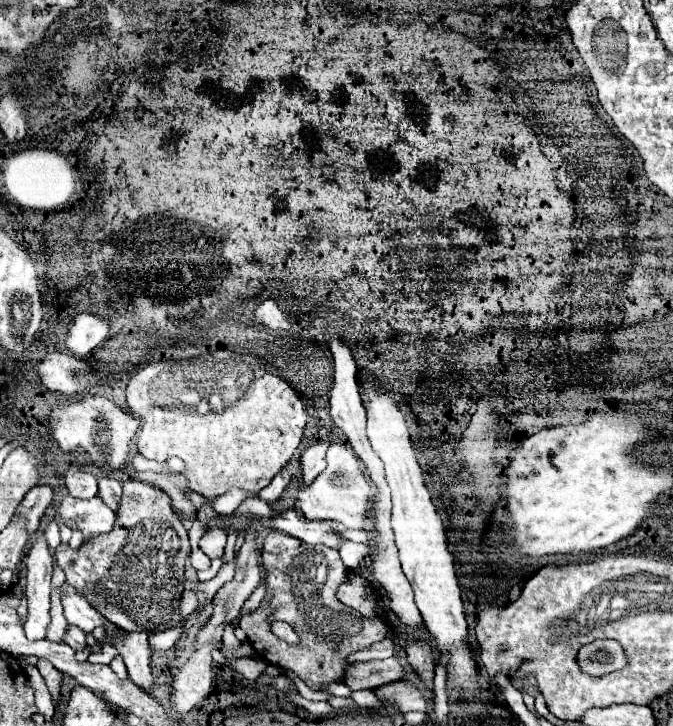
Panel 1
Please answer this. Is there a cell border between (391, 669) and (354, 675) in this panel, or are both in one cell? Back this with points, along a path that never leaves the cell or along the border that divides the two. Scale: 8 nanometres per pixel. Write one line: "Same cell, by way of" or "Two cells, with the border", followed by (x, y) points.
Same cell, by way of (362, 672)

